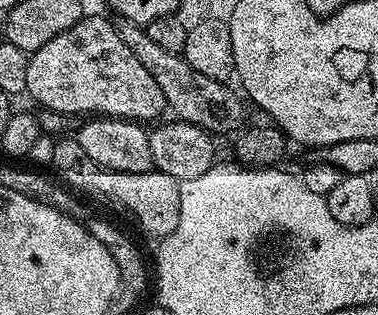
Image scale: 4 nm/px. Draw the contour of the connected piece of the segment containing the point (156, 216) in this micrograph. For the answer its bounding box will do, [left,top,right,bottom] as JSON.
[50,136,180,240]

